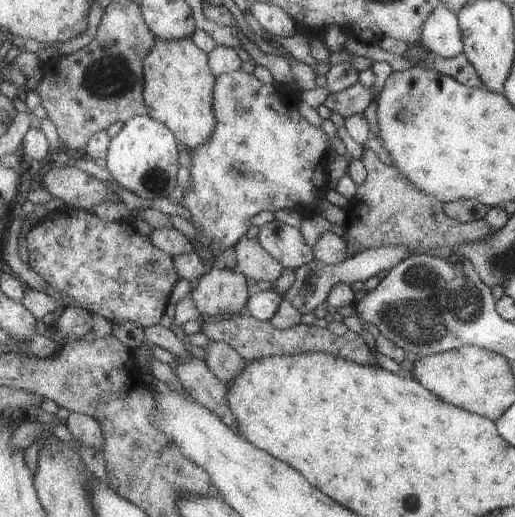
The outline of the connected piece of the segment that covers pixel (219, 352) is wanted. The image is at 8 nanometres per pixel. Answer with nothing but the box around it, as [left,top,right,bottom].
[204,340,247,383]

